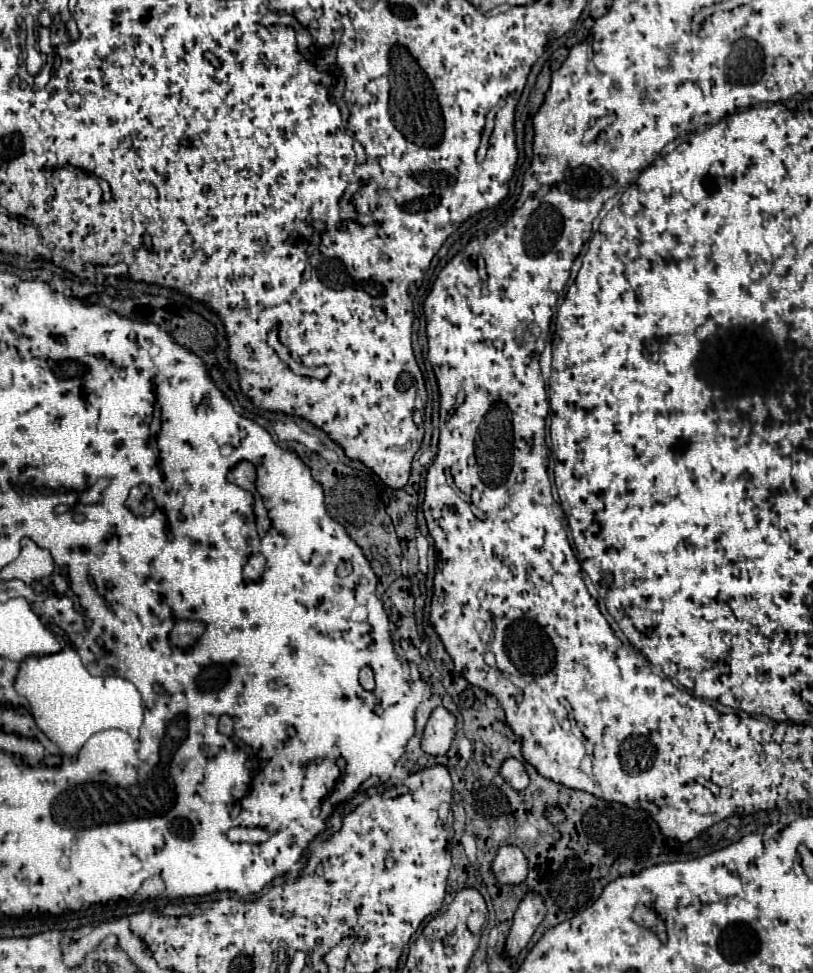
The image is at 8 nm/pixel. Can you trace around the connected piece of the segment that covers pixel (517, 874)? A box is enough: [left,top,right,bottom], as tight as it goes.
[492,844,528,884]

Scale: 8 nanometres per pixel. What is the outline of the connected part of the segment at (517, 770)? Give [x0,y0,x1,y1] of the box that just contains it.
[500,758,530,790]

